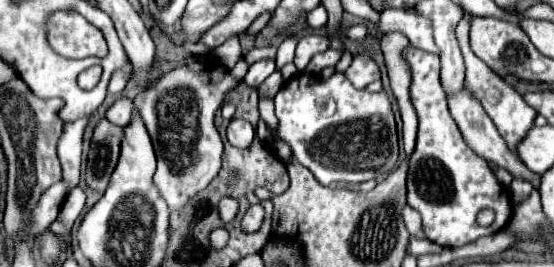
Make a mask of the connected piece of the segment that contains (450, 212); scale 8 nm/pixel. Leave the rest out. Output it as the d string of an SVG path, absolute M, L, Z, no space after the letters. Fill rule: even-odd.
M407 45L401 55L411 69L409 95L419 117L417 145L409 157L407 171L407 203L421 213L427 239L441 247L461 247L483 235L501 231L511 217L509 191L497 181L489 163L469 149L449 115L439 81L439 55L415 49L413 45ZM481 209L495 211L495 221L489 227L477 225L477 213Z

